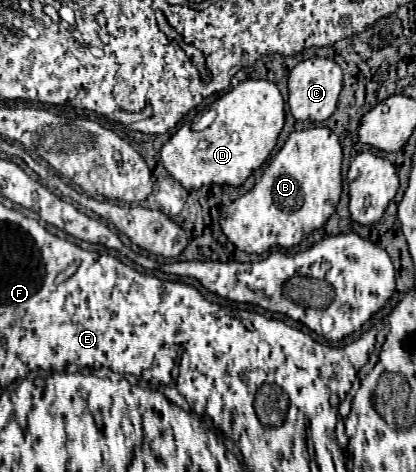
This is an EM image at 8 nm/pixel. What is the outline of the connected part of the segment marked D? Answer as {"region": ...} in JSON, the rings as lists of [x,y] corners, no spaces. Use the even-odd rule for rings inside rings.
{"region":[[[244,80],[222,94],[211,107],[217,113],[212,126],[194,131],[188,124],[182,124],[160,150],[164,168],[184,188],[206,184],[240,186],[266,160],[284,126],[284,100],[270,80]]]}

